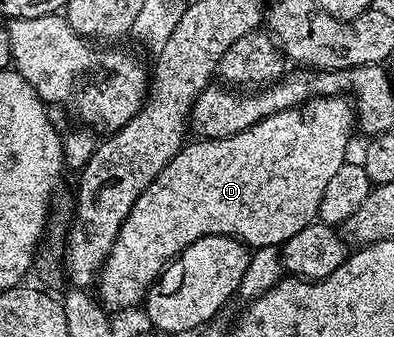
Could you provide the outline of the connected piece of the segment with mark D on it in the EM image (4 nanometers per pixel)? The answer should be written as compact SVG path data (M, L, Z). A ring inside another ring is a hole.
M345 96L315 97L307 101L301 108L280 111L276 115L264 118L260 123L253 125L251 129L245 129L231 137L194 139L183 145L180 152L168 163L168 167L164 167L164 171L160 171L160 175L156 175L156 179L147 187L144 195L140 195L140 199L136 199L132 211L128 211L128 219L124 219L124 227L120 227L120 233L116 235L116 243L112 243L112 251L108 255L104 267L98 272L96 282L98 301L110 311L141 306L145 302L146 293L154 285L154 282L163 276L162 268L170 260L171 264L186 248L192 243L196 243L196 239L201 237L224 235L225 237L237 237L247 247L259 245L280 247L285 241L292 239L292 235L296 235L296 231L304 231L304 227L315 224L320 199L324 199L324 187L328 187L328 183L335 177L336 171L340 171L340 167L347 164L346 148L350 145L350 132L353 129L356 129L356 110Z

